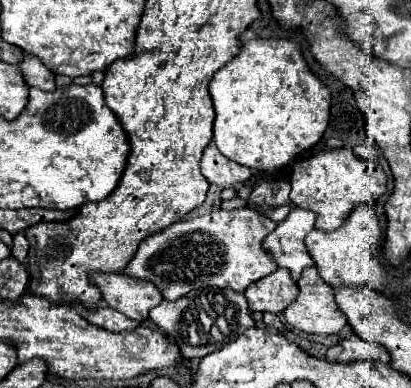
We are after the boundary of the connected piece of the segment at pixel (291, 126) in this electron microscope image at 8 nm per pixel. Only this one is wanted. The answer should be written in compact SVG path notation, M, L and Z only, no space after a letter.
M253 38L243 42L239 46L239 54L219 72L215 72L209 84L209 94L215 106L213 140L217 148L227 158L243 166L263 170L265 174L279 172L281 168L297 160L303 150L315 146L329 124L329 108L331 108L329 88L311 72L309 64L301 54L301 46L295 40Z

